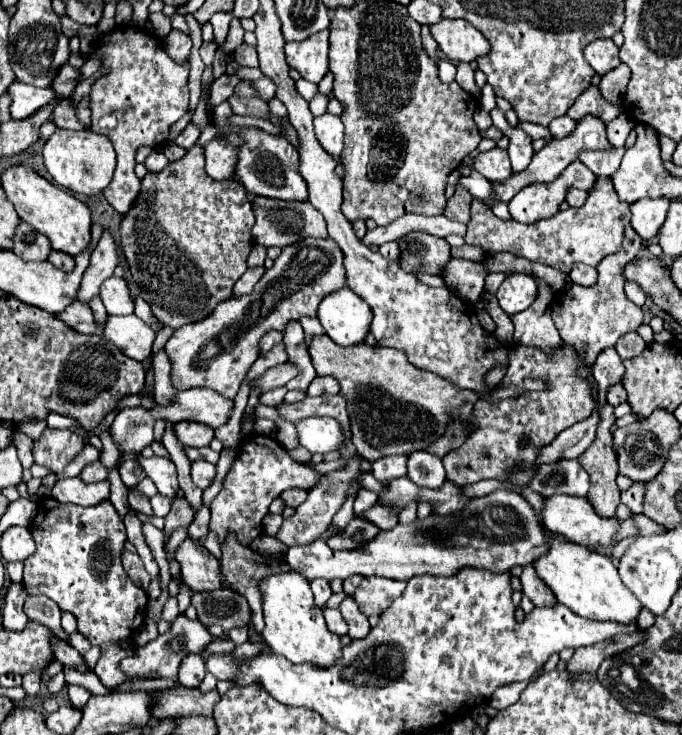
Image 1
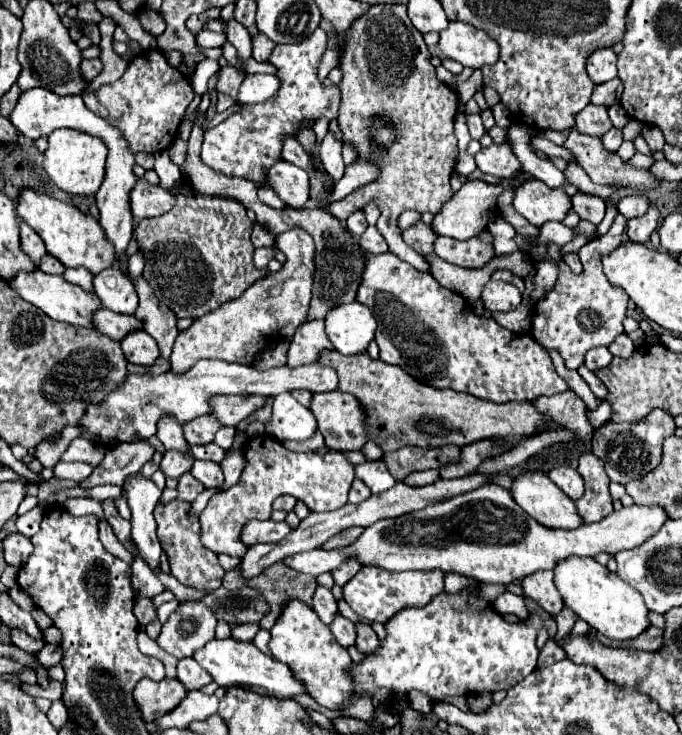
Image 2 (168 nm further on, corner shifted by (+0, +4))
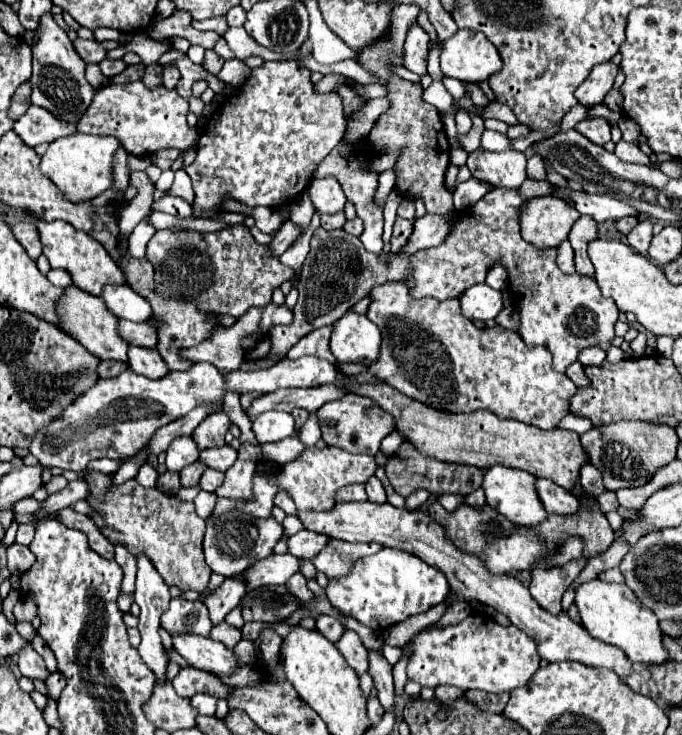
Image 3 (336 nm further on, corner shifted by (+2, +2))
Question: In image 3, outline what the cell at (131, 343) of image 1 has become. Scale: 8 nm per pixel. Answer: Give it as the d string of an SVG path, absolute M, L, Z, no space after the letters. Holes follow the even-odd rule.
M130 346L128 364L130 364L132 372L146 376L150 380L158 380L170 372L166 362L162 360L162 356L156 350L148 350L148 348L140 348L140 346Z

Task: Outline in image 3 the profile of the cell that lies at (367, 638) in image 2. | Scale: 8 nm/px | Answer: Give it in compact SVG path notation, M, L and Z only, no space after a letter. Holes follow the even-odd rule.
M370 650L370 670L374 678L374 688L378 690L378 700L388 712L394 706L394 682L392 682L392 666L386 662L382 654Z

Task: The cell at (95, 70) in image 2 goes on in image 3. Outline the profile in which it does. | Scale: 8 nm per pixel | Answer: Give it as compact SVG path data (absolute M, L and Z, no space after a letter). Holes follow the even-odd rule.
M102 60L100 62L100 70L102 70L102 74L104 76L108 76L108 78L112 78L112 76L116 76L116 74L122 74L124 70L126 70L126 64L122 62L122 60Z

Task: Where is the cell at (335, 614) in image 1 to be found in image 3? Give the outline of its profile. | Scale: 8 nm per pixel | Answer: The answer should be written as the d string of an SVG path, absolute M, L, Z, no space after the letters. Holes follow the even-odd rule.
M346 630L344 636L338 640L336 648L358 676L362 676L368 670L368 650L364 648L364 644L356 632Z

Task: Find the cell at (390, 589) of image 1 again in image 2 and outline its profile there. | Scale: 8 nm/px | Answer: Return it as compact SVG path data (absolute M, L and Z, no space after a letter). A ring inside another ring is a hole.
M362 568L346 586L344 600L350 608L368 620L386 622L392 614L406 606L424 606L432 600L432 596L444 590L444 572L384 572L380 568Z

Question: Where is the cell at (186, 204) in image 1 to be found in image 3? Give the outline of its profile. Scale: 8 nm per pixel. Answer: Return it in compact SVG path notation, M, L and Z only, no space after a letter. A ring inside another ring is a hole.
M232 226L222 232L170 232L158 230L148 242L146 258L154 264L154 280L166 298L186 300L200 310L230 314L240 318L250 306L268 306L272 292L294 276L294 270L284 266L268 246L258 244L246 226Z

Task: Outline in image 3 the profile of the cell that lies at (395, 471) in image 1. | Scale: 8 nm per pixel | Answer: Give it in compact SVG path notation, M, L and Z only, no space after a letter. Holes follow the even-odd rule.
M372 476L368 482L366 482L366 494L368 494L368 500L370 502L376 502L376 504L384 504L386 502L386 492L380 484L380 480L376 476Z

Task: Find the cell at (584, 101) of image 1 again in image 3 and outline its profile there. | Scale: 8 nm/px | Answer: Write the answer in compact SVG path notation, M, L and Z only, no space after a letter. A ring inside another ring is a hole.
M588 118L576 124L576 130L584 134L590 142L604 146L610 140L610 124L604 118Z

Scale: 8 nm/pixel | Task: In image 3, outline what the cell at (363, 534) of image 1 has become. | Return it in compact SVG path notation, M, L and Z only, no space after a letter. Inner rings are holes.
M300 530L298 534L288 538L288 552L296 558L308 558L312 560L328 542L330 538L324 534L314 534L308 530Z

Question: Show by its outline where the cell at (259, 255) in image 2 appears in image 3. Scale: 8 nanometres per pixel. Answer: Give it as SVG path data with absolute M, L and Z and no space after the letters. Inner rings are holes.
M284 222L284 226L278 230L278 234L272 238L270 242L270 250L276 254L276 256L282 256L284 250L288 250L292 246L292 242L300 236L302 228L300 226L294 226L294 222Z

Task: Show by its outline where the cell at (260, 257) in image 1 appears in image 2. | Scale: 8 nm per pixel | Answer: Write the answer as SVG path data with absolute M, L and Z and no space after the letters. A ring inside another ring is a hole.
M254 224L252 244L254 244L254 248L270 248L270 246L274 246L274 236L264 226Z

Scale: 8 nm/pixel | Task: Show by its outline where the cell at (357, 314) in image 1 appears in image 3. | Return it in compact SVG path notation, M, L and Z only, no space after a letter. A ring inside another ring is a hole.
M348 310L338 322L334 322L330 348L340 362L360 362L370 366L380 356L380 342L378 326L366 316Z

